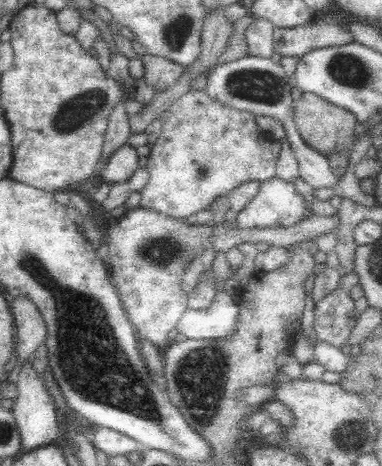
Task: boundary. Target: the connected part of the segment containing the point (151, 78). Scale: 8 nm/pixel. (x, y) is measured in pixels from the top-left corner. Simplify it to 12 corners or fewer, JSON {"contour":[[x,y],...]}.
{"contour":[[146,54],[142,79],[165,91],[185,74],[180,64]]}

